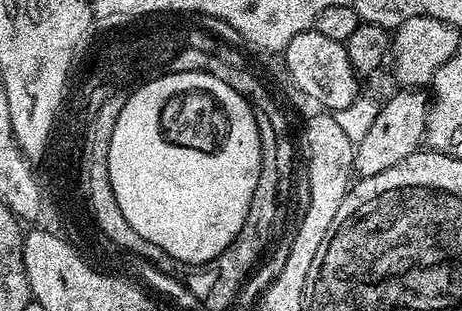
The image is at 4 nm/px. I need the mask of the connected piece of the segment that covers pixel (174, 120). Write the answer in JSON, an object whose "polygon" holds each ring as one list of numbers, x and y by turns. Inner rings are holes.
{"polygon":[[191,67,183,73,166,73,163,77,151,76,143,80,131,92,124,103,123,110,119,112,116,119,116,132,114,133,114,149,108,151,107,173,110,176,112,191,115,192,116,202,120,205,120,214,138,234,144,235,148,243,156,243,165,251,167,258,175,257,183,261,186,267,203,265,206,261,216,259,236,239,244,219,248,215,248,207,252,203,252,191,256,191,256,179,260,175,262,166,262,144,256,127,253,107,236,90,228,85,224,79,217,78,213,73,199,71]]}

